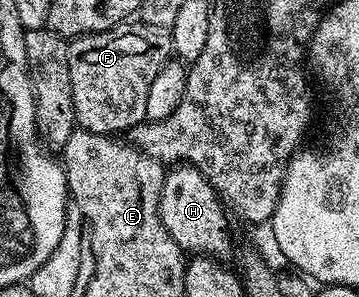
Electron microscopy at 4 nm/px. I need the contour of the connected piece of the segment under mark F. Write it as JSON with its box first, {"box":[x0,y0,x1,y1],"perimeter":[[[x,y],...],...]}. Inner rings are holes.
{"box":[68,21,172,136],"perimeter":[[[130,21],[110,31],[69,40],[69,45],[68,73],[72,77],[75,124],[83,131],[117,136],[143,122],[148,89],[162,67],[172,59],[169,30]]]}

